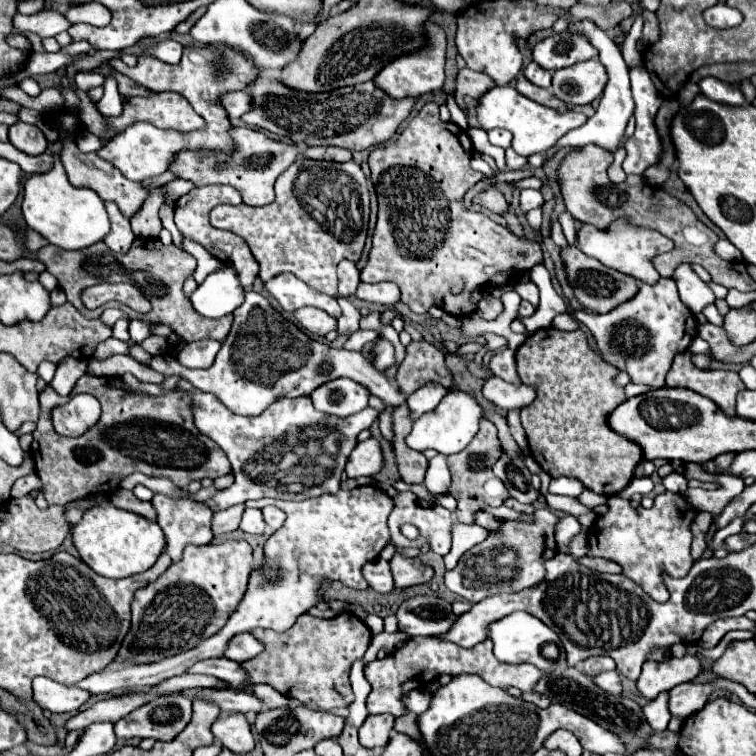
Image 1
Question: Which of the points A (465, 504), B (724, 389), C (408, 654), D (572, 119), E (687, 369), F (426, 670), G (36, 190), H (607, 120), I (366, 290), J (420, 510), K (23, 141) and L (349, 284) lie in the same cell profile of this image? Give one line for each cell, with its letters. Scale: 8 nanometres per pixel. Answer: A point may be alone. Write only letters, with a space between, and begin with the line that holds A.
A
B E
C F
D
G
H
I
J
K
L

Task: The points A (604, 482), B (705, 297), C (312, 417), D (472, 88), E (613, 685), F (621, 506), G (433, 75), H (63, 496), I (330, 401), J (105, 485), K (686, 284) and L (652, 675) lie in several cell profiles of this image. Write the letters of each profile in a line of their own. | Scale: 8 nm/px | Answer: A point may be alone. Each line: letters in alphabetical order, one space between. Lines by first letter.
A
B K
C
D
E
F
G
H J
I
L

